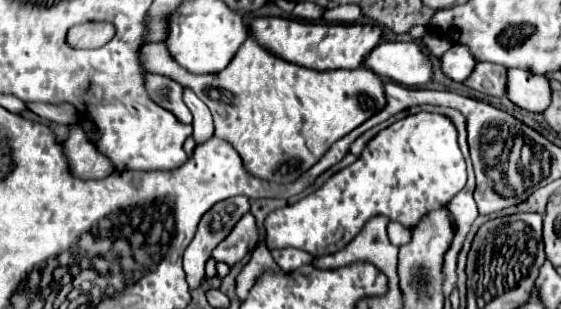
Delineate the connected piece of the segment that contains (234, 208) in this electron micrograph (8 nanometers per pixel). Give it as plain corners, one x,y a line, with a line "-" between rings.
232,197
216,203
200,219
198,231
184,251
184,271
190,289
196,289
204,279
204,265
212,257
214,247
232,231
238,219
248,211
246,197

